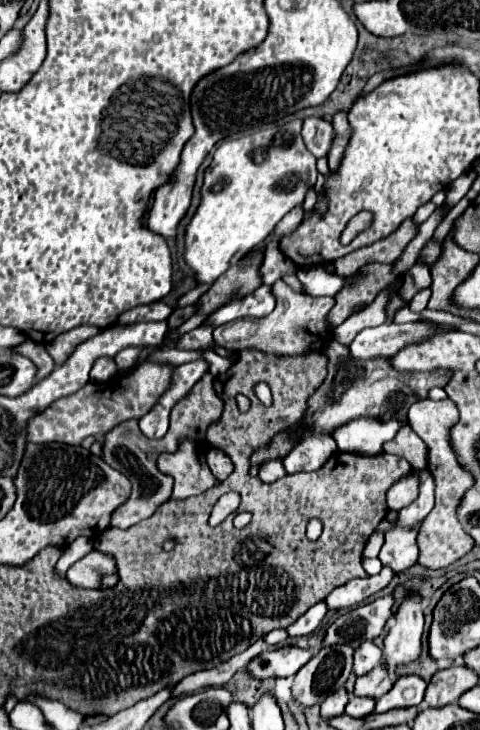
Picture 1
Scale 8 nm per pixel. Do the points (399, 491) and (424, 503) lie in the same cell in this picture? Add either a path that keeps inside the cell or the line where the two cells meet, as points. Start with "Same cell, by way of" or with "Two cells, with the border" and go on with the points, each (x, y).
Two cells, with the border (397, 512), (402, 510), (402, 508), (409, 506), (414, 500), (418, 498), (420, 490), (420, 474), (422, 474), (423, 469)

